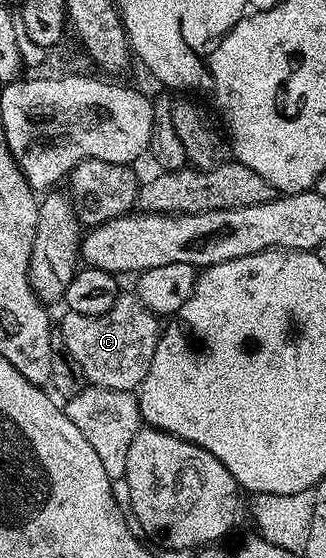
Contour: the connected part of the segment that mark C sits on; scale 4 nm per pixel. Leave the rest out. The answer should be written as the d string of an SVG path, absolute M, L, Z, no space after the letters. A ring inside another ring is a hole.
M133 298L131 302L132 311L124 301L117 301L110 310L101 315L83 315L65 310L60 323L58 319L58 334L62 341L66 341L66 349L70 349L78 365L82 365L84 378L93 387L135 392L150 369L150 361L154 361L154 349L158 349L162 330L161 320L150 309L146 309L146 305L142 305L140 299Z

